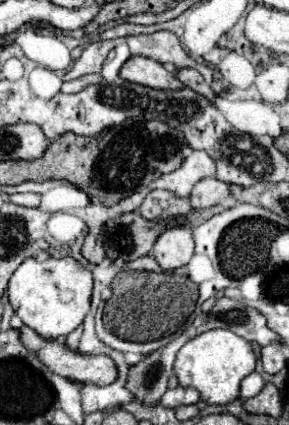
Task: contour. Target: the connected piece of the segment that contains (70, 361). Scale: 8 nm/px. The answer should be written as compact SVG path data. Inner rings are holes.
M28 326L20 328L20 340L46 364L48 370L58 376L72 378L82 384L110 384L112 380L116 380L116 366L112 360L108 360L108 356L80 356L80 352L68 350L56 340L40 338Z

